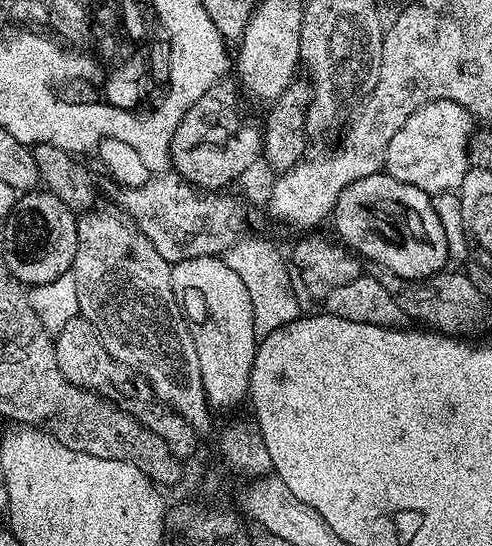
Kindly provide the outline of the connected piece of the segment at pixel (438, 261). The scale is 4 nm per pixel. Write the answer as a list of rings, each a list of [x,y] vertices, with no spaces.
[[[379,173],[372,177],[364,177],[360,181],[352,181],[334,206],[332,224],[338,230],[337,238],[351,252],[357,253],[363,260],[371,259],[374,265],[386,267],[405,279],[426,279],[447,266],[448,237],[444,227],[440,225],[440,217],[434,208],[434,201],[426,192],[416,189],[416,185],[408,185],[404,181],[396,181],[396,177]]]

